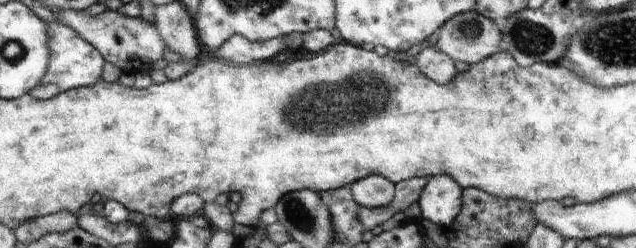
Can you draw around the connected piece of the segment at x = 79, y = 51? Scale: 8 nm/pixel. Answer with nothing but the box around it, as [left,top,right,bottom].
[29,23,104,100]

